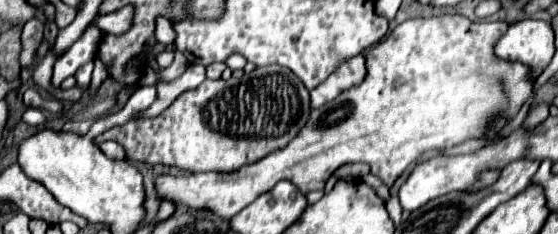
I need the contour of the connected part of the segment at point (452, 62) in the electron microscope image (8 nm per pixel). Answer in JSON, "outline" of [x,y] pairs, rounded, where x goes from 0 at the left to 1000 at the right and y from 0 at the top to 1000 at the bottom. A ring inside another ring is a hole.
{"outline":[[[787,68],[787,77],[740,77],[715,103],[701,154],[654,222],[658,325],[643,368],[629,368],[611,393],[597,436],[557,479],[550,530],[536,556],[507,641],[475,667],[468,692],[432,709],[414,744],[360,735],[339,752],[285,752],[281,821],[292,855],[310,855],[317,880],[375,889],[396,932],[418,932],[461,838],[489,812],[500,769],[525,778],[543,829],[557,812],[579,812],[586,761],[618,701],[654,692],[665,709],[686,786],[701,795],[722,726],[744,692],[762,641],[805,632],[844,590],[858,590],[887,487],[905,479],[919,504],[934,444],[952,410],[955,350],[944,342],[944,282],[894,256],[884,231],[884,179],[909,128],[909,94],[841,94],[830,68]]]}

